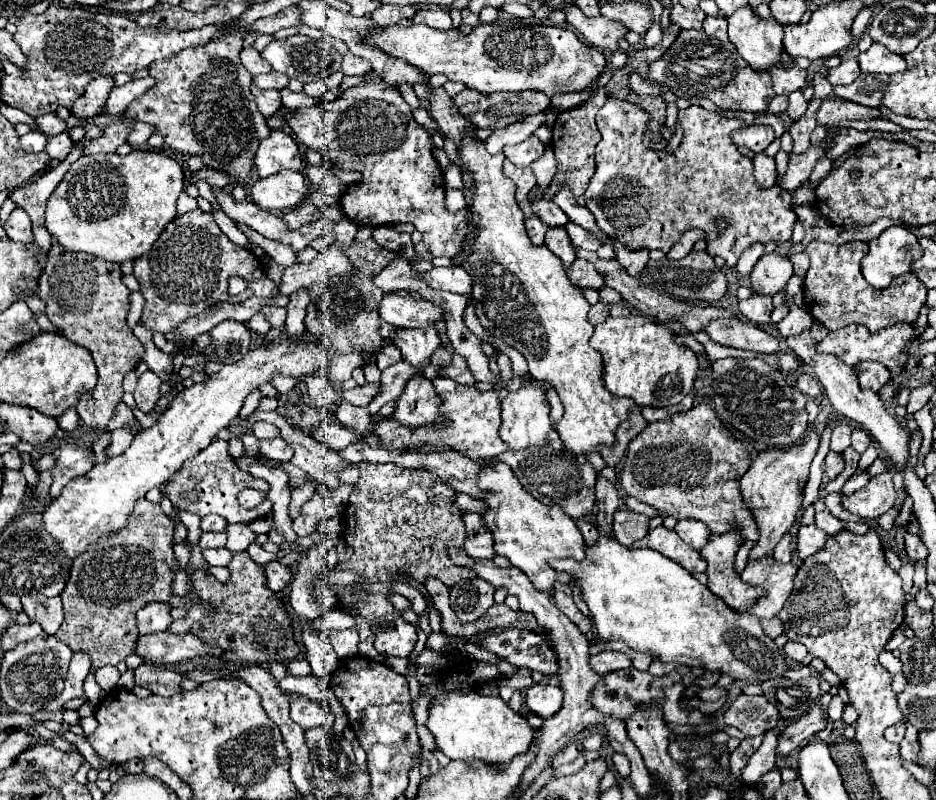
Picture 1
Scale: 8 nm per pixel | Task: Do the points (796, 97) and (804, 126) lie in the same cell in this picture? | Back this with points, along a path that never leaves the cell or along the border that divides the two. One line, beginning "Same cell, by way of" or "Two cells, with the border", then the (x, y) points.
Two cells, with the border (793, 121), (798, 121), (801, 117), (804, 117), (804, 114), (808, 109), (809, 102)

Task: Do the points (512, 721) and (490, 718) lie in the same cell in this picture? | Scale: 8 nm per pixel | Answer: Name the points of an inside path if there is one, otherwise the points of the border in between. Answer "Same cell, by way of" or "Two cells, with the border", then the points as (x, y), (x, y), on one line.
Same cell, by way of (499, 725)

